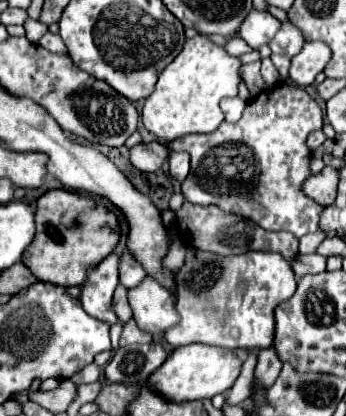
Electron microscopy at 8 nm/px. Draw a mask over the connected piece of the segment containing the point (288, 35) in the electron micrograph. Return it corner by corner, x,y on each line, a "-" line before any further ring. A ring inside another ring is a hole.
290,21
282,23
282,29
280,33
276,33
276,37
272,39
270,43
270,49
272,49
272,63
276,65
282,81
288,81
288,69
290,69
290,61
296,53
300,53
304,45
304,37
300,33
300,29
296,29

